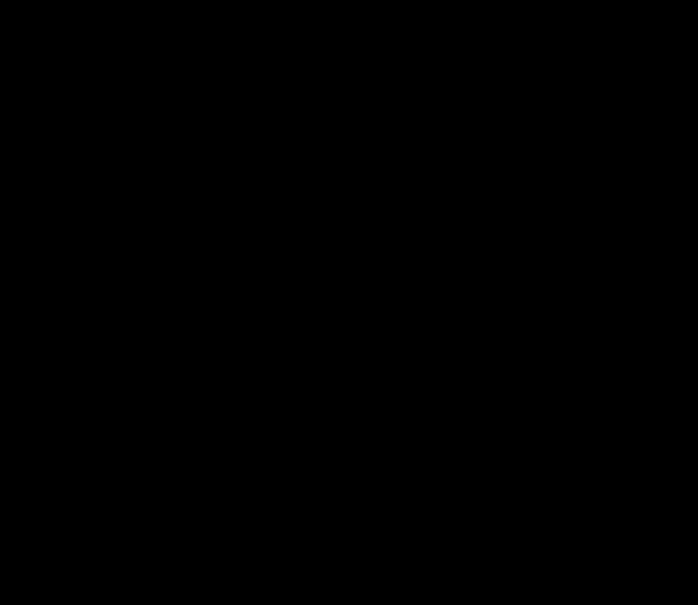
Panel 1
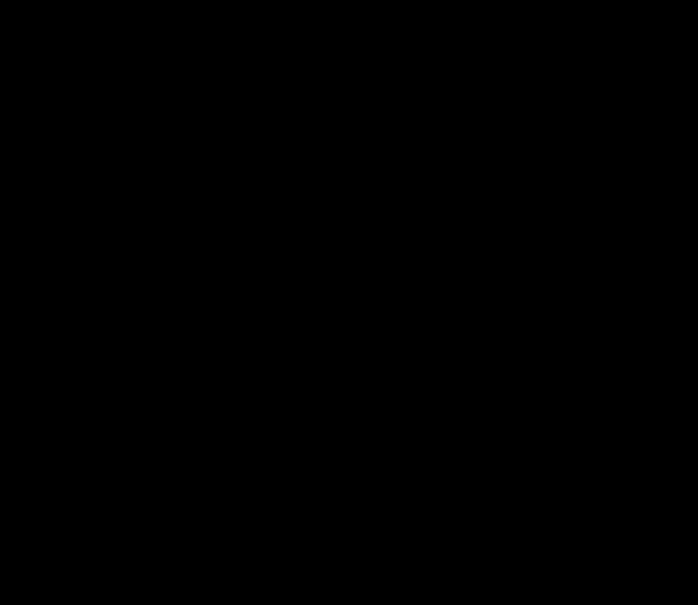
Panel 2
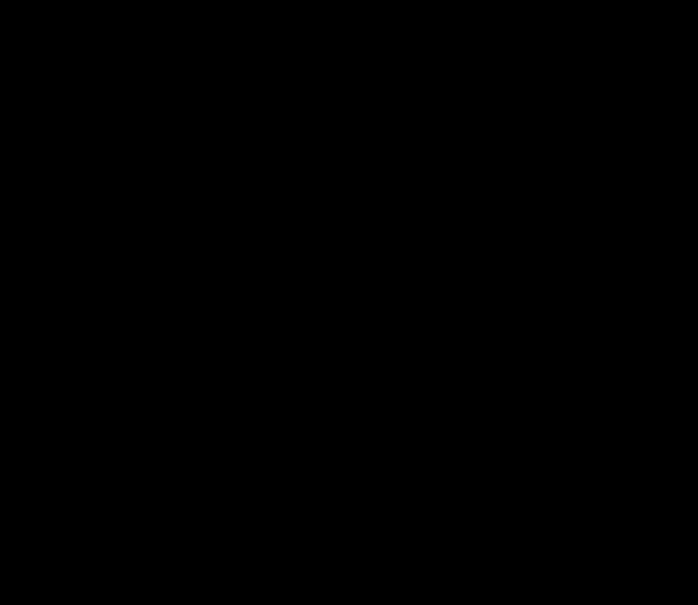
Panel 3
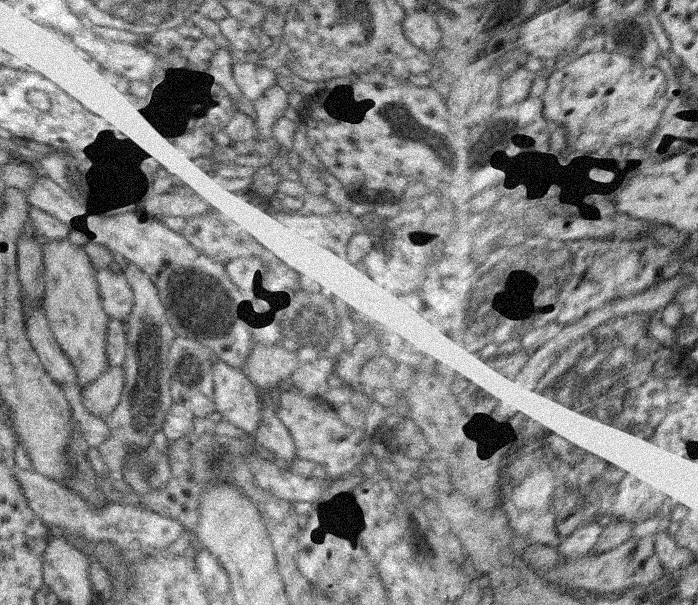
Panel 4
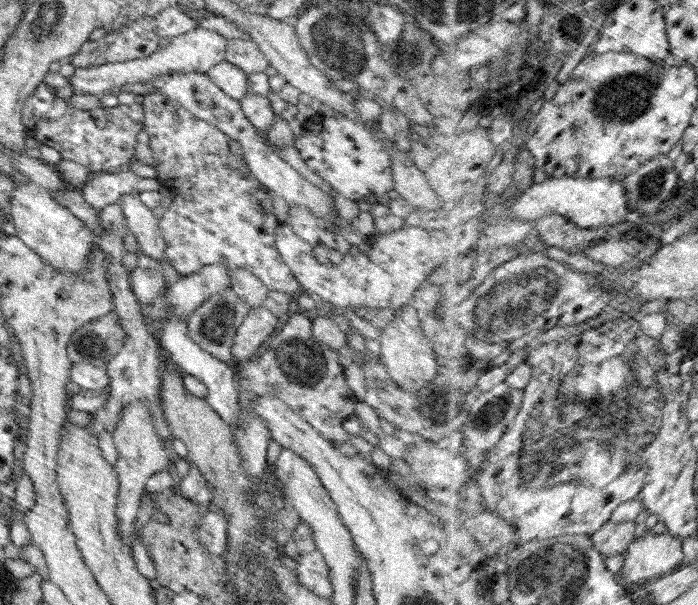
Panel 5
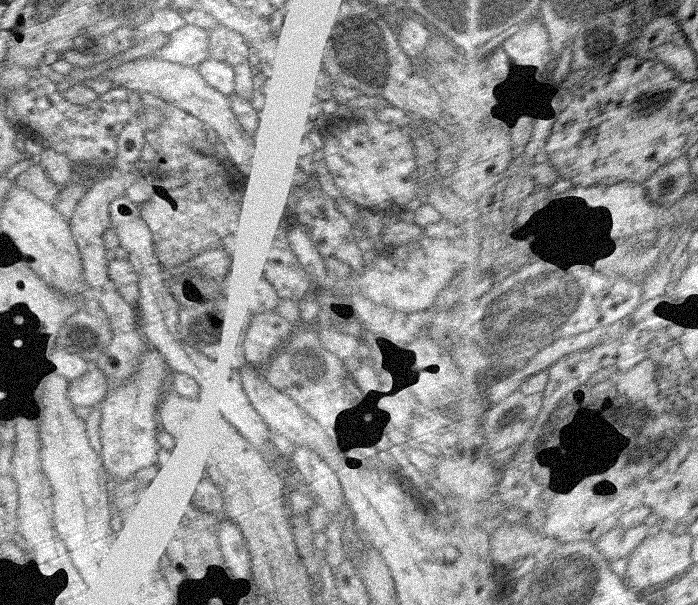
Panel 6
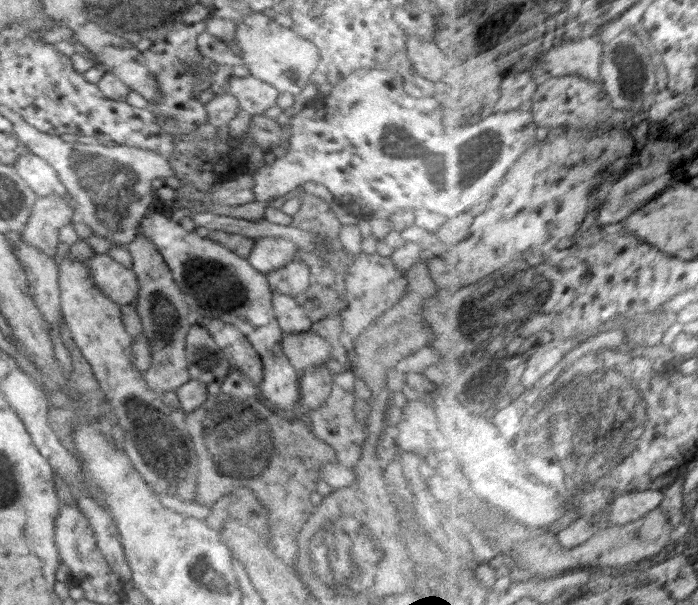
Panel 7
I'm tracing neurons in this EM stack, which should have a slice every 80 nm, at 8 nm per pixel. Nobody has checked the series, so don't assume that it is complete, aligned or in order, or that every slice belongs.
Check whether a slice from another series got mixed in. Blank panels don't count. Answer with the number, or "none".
none

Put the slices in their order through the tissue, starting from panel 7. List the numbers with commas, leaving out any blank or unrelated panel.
7, 4, 6, 5

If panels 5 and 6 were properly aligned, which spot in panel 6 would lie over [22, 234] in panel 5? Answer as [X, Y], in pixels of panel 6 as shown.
[1, 226]

